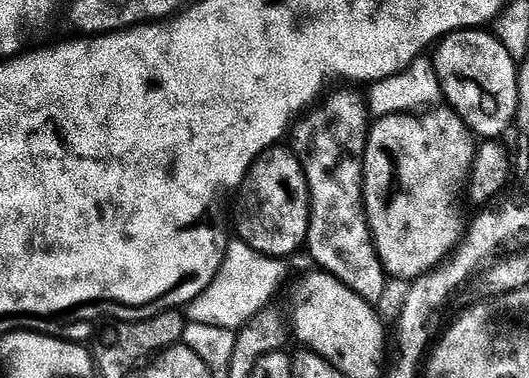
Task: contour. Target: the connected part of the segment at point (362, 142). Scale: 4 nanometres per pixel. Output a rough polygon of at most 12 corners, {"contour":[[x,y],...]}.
{"contour":[[346,92],[297,127],[306,252],[376,306],[364,209],[370,113]]}

